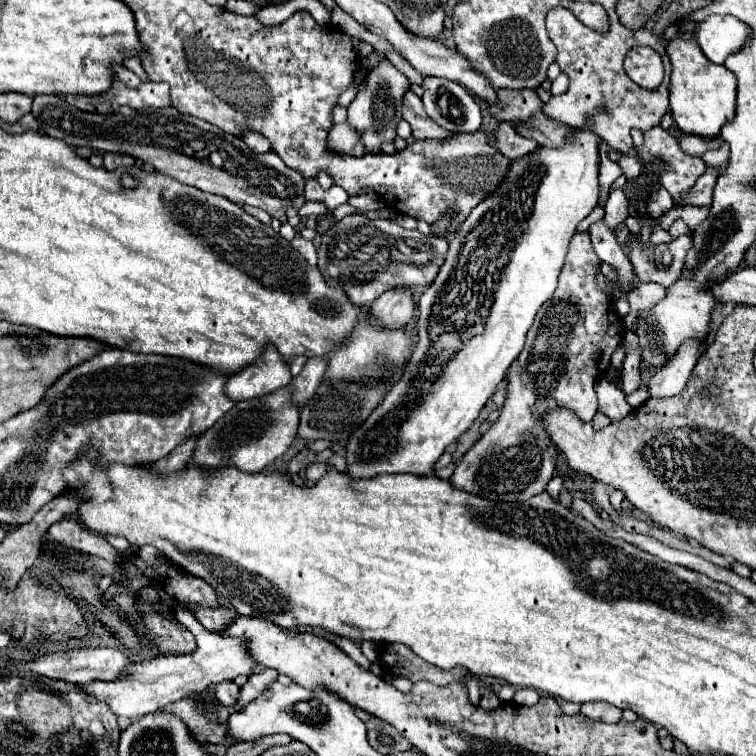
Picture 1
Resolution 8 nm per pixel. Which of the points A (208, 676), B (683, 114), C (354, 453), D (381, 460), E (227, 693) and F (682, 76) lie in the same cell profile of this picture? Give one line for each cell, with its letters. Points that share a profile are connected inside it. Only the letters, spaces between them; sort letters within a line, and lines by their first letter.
A
B F
C D
E

